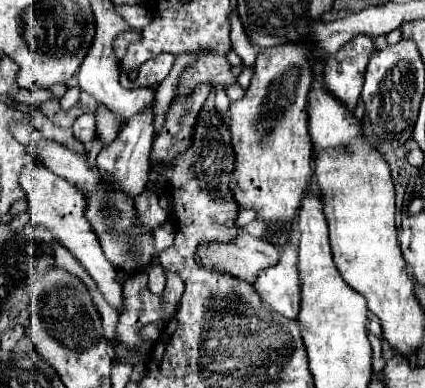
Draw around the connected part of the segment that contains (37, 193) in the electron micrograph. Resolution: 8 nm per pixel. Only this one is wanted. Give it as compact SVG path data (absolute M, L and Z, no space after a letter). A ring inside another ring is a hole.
M43 164L27 166L21 176L21 186L25 188L27 198L29 198L31 218L45 230L53 232L53 236L61 242L61 246L65 246L79 260L79 264L89 272L89 276L95 280L95 284L99 288L99 292L105 296L107 304L117 308L121 314L123 312L123 286L117 280L119 272L105 258L101 244L99 244L99 240L85 216L85 208L87 208L85 192L81 192L81 188L69 184L65 178L59 178L57 174L53 174Z

